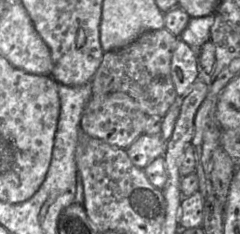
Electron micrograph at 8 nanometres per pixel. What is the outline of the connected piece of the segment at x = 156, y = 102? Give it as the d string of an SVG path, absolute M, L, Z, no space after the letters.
M165 27L141 34L129 45L104 52L92 80L92 96L123 92L132 97L149 116L163 118L178 98L171 78L171 58L177 39Z

